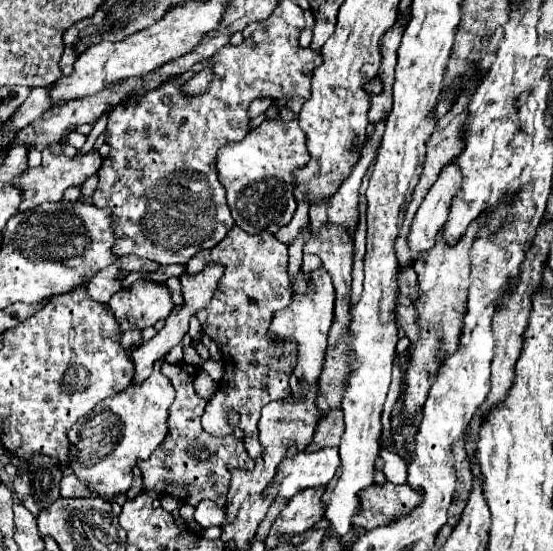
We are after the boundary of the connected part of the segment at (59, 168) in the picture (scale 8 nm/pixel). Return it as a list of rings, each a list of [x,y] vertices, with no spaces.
[[[51,146],[43,148],[43,164],[37,168],[29,168],[29,172],[25,176],[21,176],[21,188],[25,188],[25,202],[21,204],[19,210],[29,210],[29,208],[37,208],[43,202],[59,202],[63,192],[71,186],[81,186],[87,178],[91,178],[93,174],[97,174],[97,170],[101,168],[103,158],[99,154],[99,150],[91,150],[87,154],[77,152],[77,156],[69,158],[63,152],[55,154],[51,150]]]

